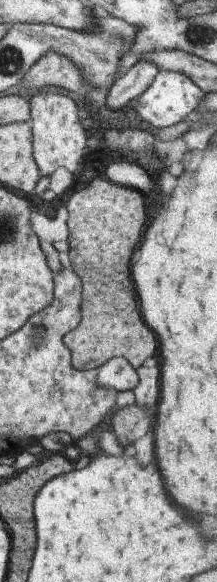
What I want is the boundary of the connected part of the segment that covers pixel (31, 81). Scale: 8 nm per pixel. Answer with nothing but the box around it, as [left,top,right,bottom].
[20,52,88,95]

